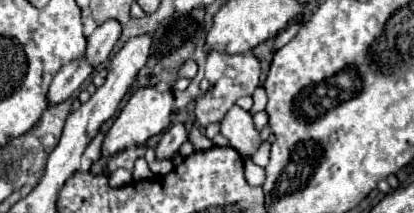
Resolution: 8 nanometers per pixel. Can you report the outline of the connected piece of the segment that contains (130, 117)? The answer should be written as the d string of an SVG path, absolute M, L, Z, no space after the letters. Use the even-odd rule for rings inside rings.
M146 85L142 89L138 89L128 105L122 109L122 113L118 115L118 119L114 121L114 125L110 127L110 131L106 133L106 149L110 151L110 155L122 153L124 147L128 145L144 145L152 135L162 133L170 121L172 121L172 113L174 113L174 91L158 91L156 85Z

